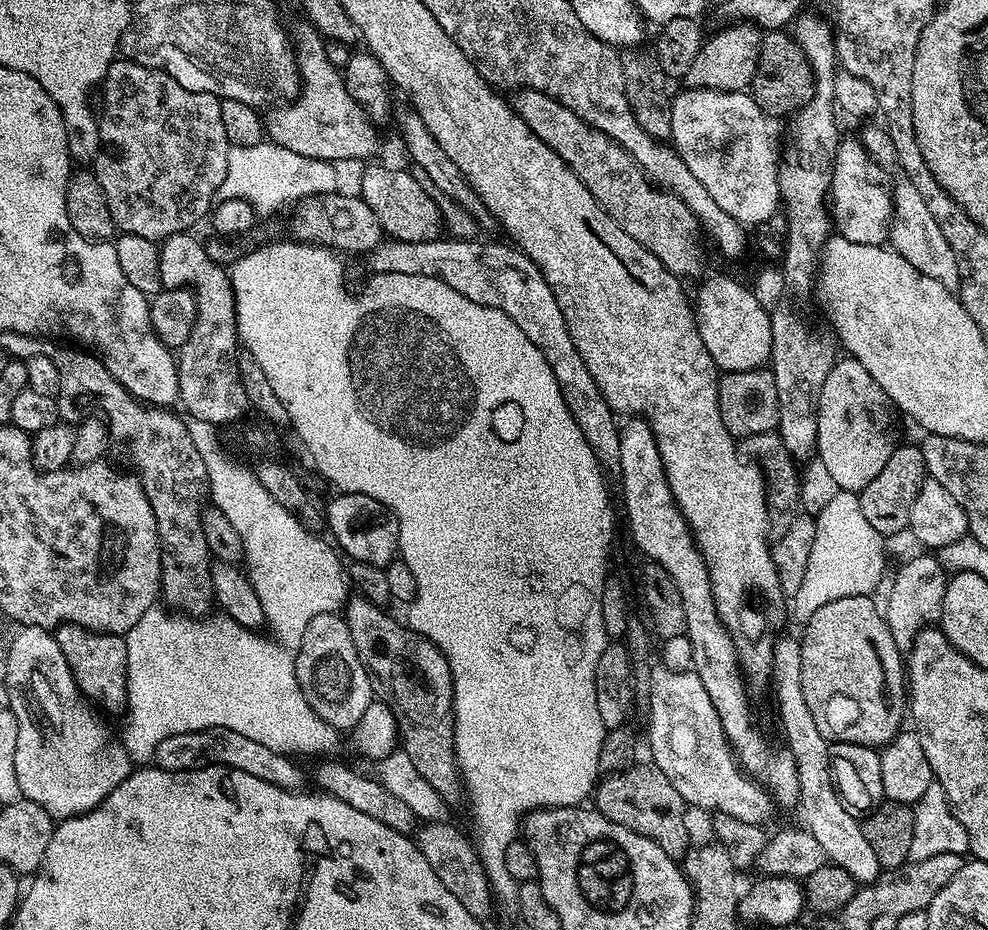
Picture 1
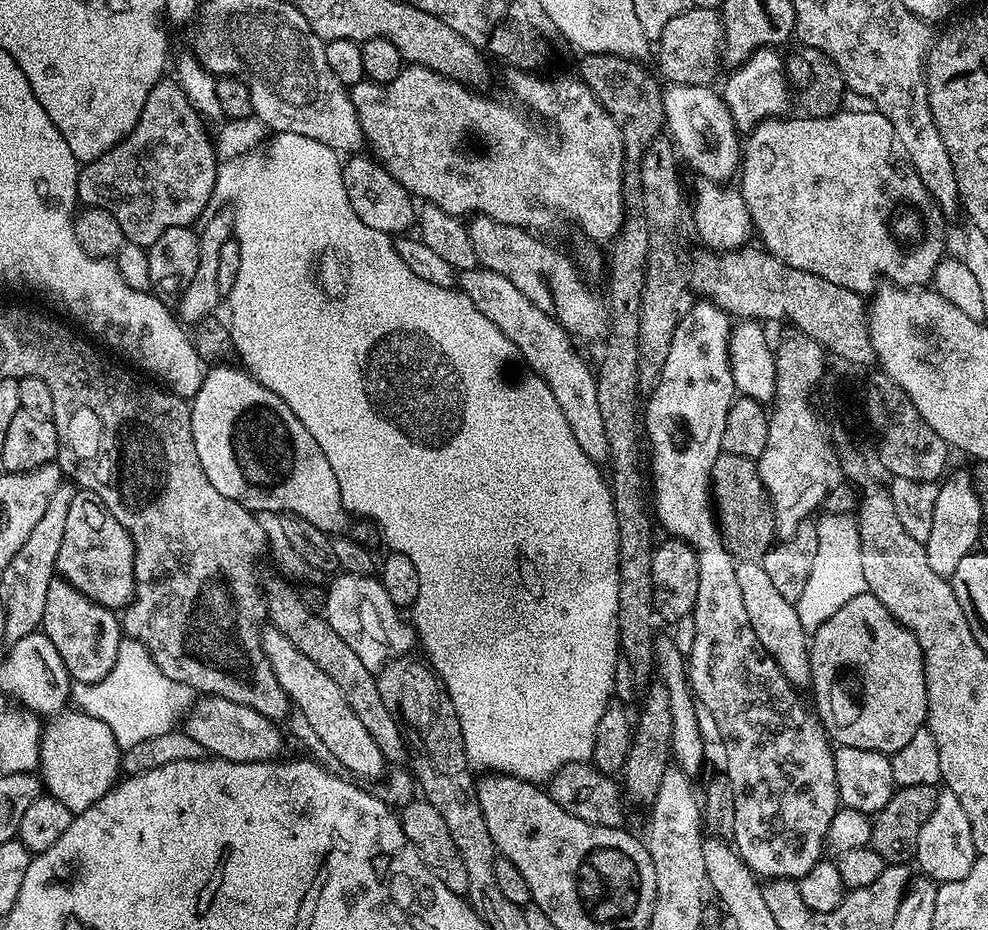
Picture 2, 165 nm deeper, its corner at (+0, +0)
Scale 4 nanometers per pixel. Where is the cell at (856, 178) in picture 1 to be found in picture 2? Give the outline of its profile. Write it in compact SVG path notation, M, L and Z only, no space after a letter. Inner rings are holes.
M839 110L828 117L800 114L797 120L790 119L763 120L746 138L746 163L738 191L750 210L759 243L783 264L818 274L834 286L846 286L846 290L861 294L875 293L880 276L885 276L889 285L902 288L927 285L938 262L946 256L946 217L912 165L896 161L894 126L877 111Z

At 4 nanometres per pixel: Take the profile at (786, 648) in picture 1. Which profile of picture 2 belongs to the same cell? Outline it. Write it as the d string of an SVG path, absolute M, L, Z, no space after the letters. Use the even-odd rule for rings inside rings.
M739 561L736 566L738 586L742 591L742 602L749 615L750 626L761 642L763 649L771 654L775 664L797 688L811 685L812 667L809 662L810 640L808 631L802 626L795 603L785 600L777 591L773 581L759 561Z

